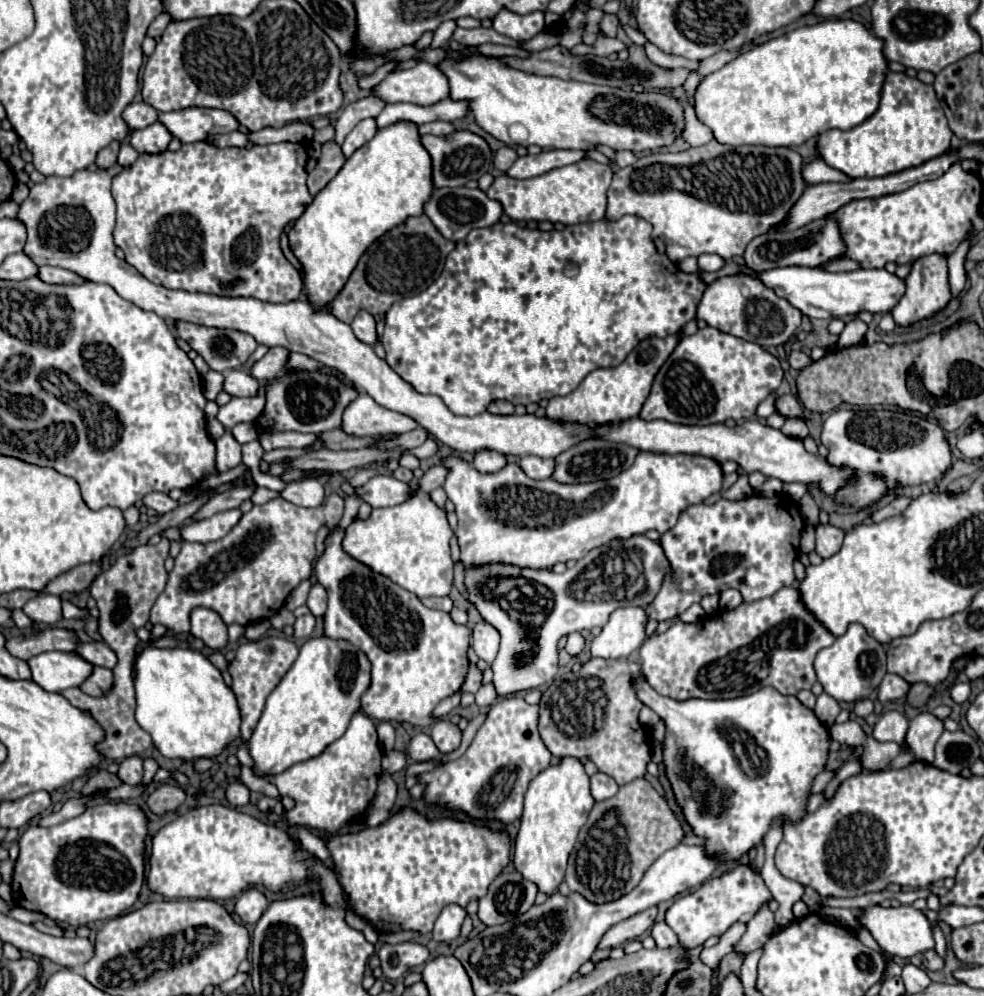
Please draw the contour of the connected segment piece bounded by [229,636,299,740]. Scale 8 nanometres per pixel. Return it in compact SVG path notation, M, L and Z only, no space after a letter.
M261 638L255 642L245 642L237 648L237 654L233 658L233 662L229 664L229 674L233 678L233 692L237 694L239 700L239 708L241 708L241 738L249 740L253 734L255 724L261 718L261 712L265 708L265 700L267 696L273 692L273 688L281 682L281 678L285 676L285 672L291 668L291 664L295 662L299 650L291 640L285 638Z

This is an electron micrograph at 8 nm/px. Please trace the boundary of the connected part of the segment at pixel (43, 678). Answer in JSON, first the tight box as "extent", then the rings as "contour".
{"extent":[29,652,93,692],"contour":[[[43,652],[29,660],[33,682],[47,692],[63,692],[81,686],[93,672],[93,664],[77,652]]]}

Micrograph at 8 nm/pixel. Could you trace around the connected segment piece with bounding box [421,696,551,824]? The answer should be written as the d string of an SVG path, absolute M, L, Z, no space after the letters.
M521 696L495 702L475 740L461 758L447 762L433 772L421 774L421 782L427 784L425 800L443 802L447 808L459 808L471 818L481 820L495 818L509 824L521 818L523 796L529 782L551 762L551 752L541 740L537 722L539 706L527 704Z

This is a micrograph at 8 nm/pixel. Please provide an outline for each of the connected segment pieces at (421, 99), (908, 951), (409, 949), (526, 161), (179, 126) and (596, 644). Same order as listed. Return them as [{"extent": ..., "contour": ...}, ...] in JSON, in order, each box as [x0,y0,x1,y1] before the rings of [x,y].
[{"extent":[373,62,449,106],"contour":[[[419,62],[409,70],[391,72],[373,88],[373,94],[381,96],[387,104],[411,102],[429,106],[449,96],[449,80],[437,66]]]},{"extent":[859,904,935,958],"contour":[[[879,904],[863,908],[863,912],[859,912],[859,922],[865,930],[871,932],[871,936],[875,938],[875,942],[889,952],[891,956],[901,956],[901,958],[911,958],[913,954],[925,952],[935,948],[933,942],[933,930],[929,920],[925,918],[925,914],[921,910],[915,910],[911,906],[897,906],[897,908],[883,908]]]},{"extent":[377,942,429,980],"contour":[[[417,942],[403,944],[383,944],[377,952],[381,958],[381,970],[387,980],[399,980],[411,968],[421,966],[429,958],[429,950]]]},{"extent":[505,150,585,178],"contour":[[[543,150],[535,156],[521,156],[517,158],[517,162],[505,172],[511,178],[533,178],[533,176],[541,176],[553,168],[559,166],[567,166],[567,164],[575,164],[579,160],[583,160],[585,152],[581,150]]]},{"extent":[159,108,239,144],"contour":[[[185,108],[181,112],[163,112],[159,122],[179,138],[183,144],[207,140],[213,134],[229,134],[239,128],[235,116],[227,110],[215,108]]]},{"extent":[591,606,647,660],"contour":[[[629,606],[619,608],[611,614],[609,622],[603,626],[601,634],[593,638],[591,654],[605,660],[629,658],[645,642],[647,614],[643,608]]]}]

